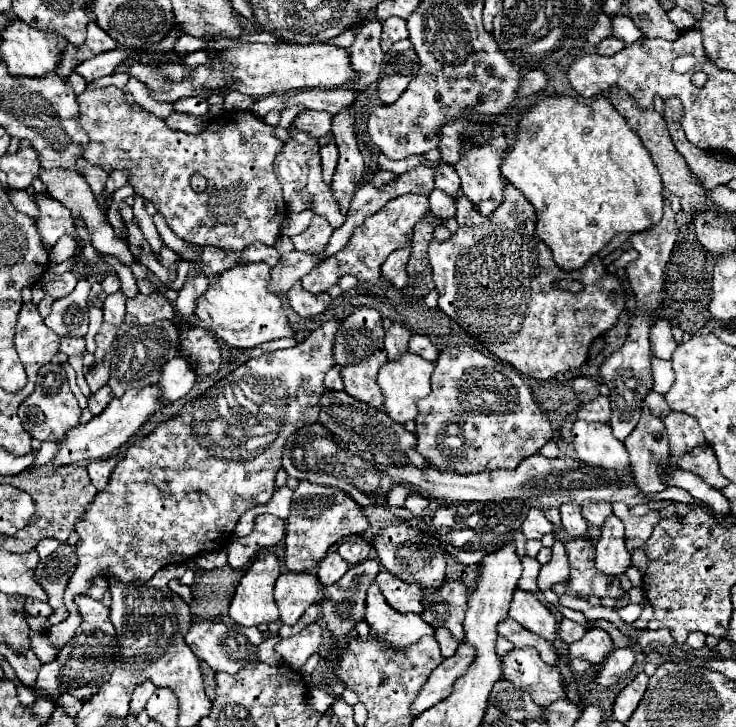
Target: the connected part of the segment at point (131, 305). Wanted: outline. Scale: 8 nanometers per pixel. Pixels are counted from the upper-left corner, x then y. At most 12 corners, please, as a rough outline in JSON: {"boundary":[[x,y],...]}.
{"boundary":[[162,293],[128,299],[126,323],[148,325],[174,319]]}

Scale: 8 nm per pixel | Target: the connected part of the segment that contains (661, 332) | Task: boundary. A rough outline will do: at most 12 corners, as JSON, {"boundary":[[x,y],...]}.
{"boundary":[[658,321],[650,329],[650,345],[656,357],[672,357],[676,341],[672,325]]}

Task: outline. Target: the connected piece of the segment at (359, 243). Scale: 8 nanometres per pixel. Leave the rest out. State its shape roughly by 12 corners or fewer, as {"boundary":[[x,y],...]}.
{"boundary":[[428,197],[390,199],[352,241],[302,279],[314,295],[342,275],[376,283],[392,251],[408,245],[418,221],[444,219]]}

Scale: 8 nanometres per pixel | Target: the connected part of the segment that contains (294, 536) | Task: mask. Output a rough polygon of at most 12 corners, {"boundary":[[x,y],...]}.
{"boundary":[[300,481],[286,519],[286,567],[316,567],[370,527],[342,489]]}

